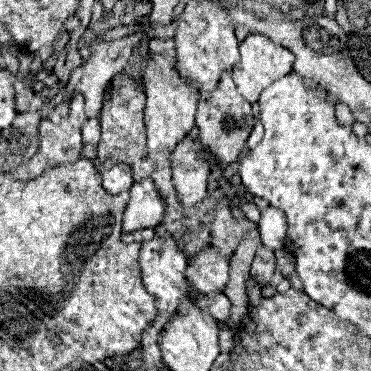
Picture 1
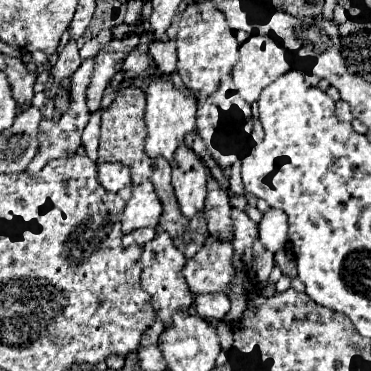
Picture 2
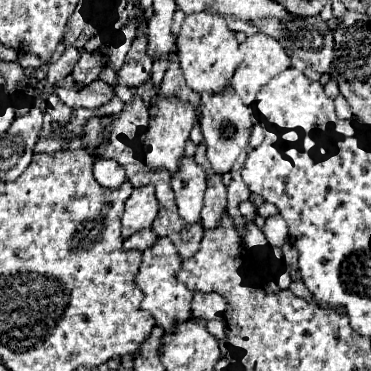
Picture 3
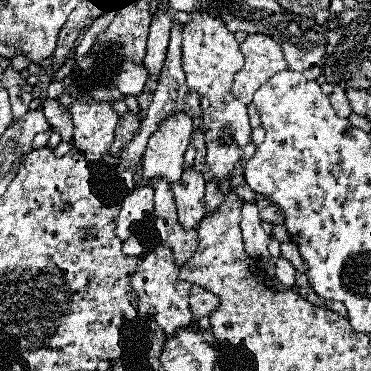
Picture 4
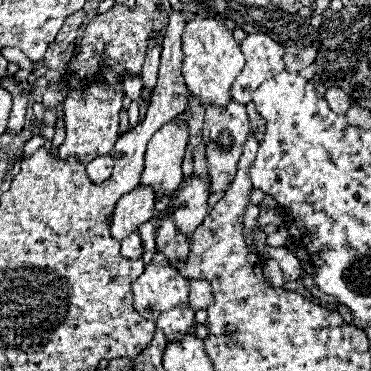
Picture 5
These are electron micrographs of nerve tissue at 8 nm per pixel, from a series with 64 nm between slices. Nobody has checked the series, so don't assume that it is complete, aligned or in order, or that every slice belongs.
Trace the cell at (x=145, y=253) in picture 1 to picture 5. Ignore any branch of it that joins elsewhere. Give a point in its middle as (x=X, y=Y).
(x=161, y=295)

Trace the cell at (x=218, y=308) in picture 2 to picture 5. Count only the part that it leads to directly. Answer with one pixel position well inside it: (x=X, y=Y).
(x=201, y=296)

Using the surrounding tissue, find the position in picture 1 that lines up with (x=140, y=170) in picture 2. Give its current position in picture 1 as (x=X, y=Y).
(x=140, y=170)

